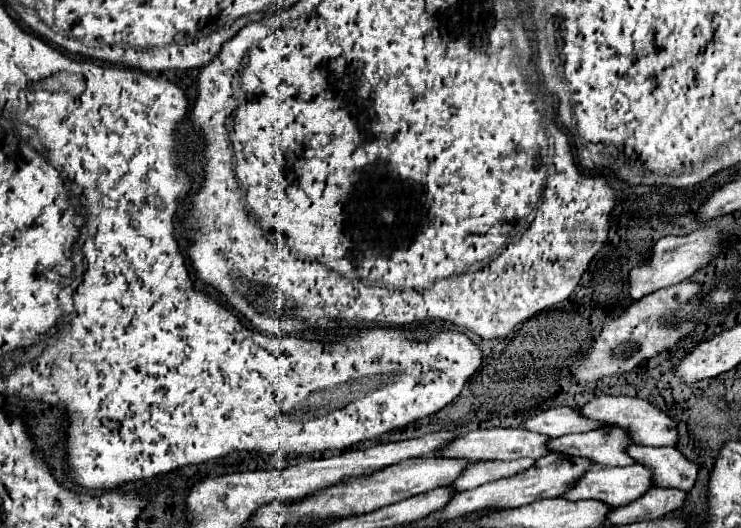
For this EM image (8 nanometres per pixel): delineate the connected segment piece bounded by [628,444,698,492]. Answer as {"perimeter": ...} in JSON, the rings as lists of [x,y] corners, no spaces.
{"perimeter":[[[632,444],[628,448],[628,454],[632,458],[638,458],[638,462],[644,466],[652,466],[652,478],[656,478],[656,486],[680,488],[688,492],[696,482],[696,462],[688,460],[678,448]]]}

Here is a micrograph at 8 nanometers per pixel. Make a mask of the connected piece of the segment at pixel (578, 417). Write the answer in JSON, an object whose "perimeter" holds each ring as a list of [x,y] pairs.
{"perimeter":[[[558,406],[558,408],[544,410],[538,416],[524,422],[524,428],[546,434],[550,438],[558,438],[558,436],[574,434],[574,432],[588,432],[600,426],[602,426],[600,422],[584,416],[580,408],[570,408],[570,406]]]}

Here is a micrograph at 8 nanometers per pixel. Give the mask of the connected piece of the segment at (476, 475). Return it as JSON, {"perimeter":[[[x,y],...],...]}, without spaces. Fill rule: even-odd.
{"perimeter":[[[520,458],[520,460],[510,460],[510,462],[502,462],[502,460],[478,462],[478,464],[470,466],[464,474],[460,474],[460,478],[452,484],[456,486],[456,490],[470,490],[470,488],[478,488],[488,482],[512,478],[512,476],[528,470],[532,464],[534,464],[532,458]]]}

